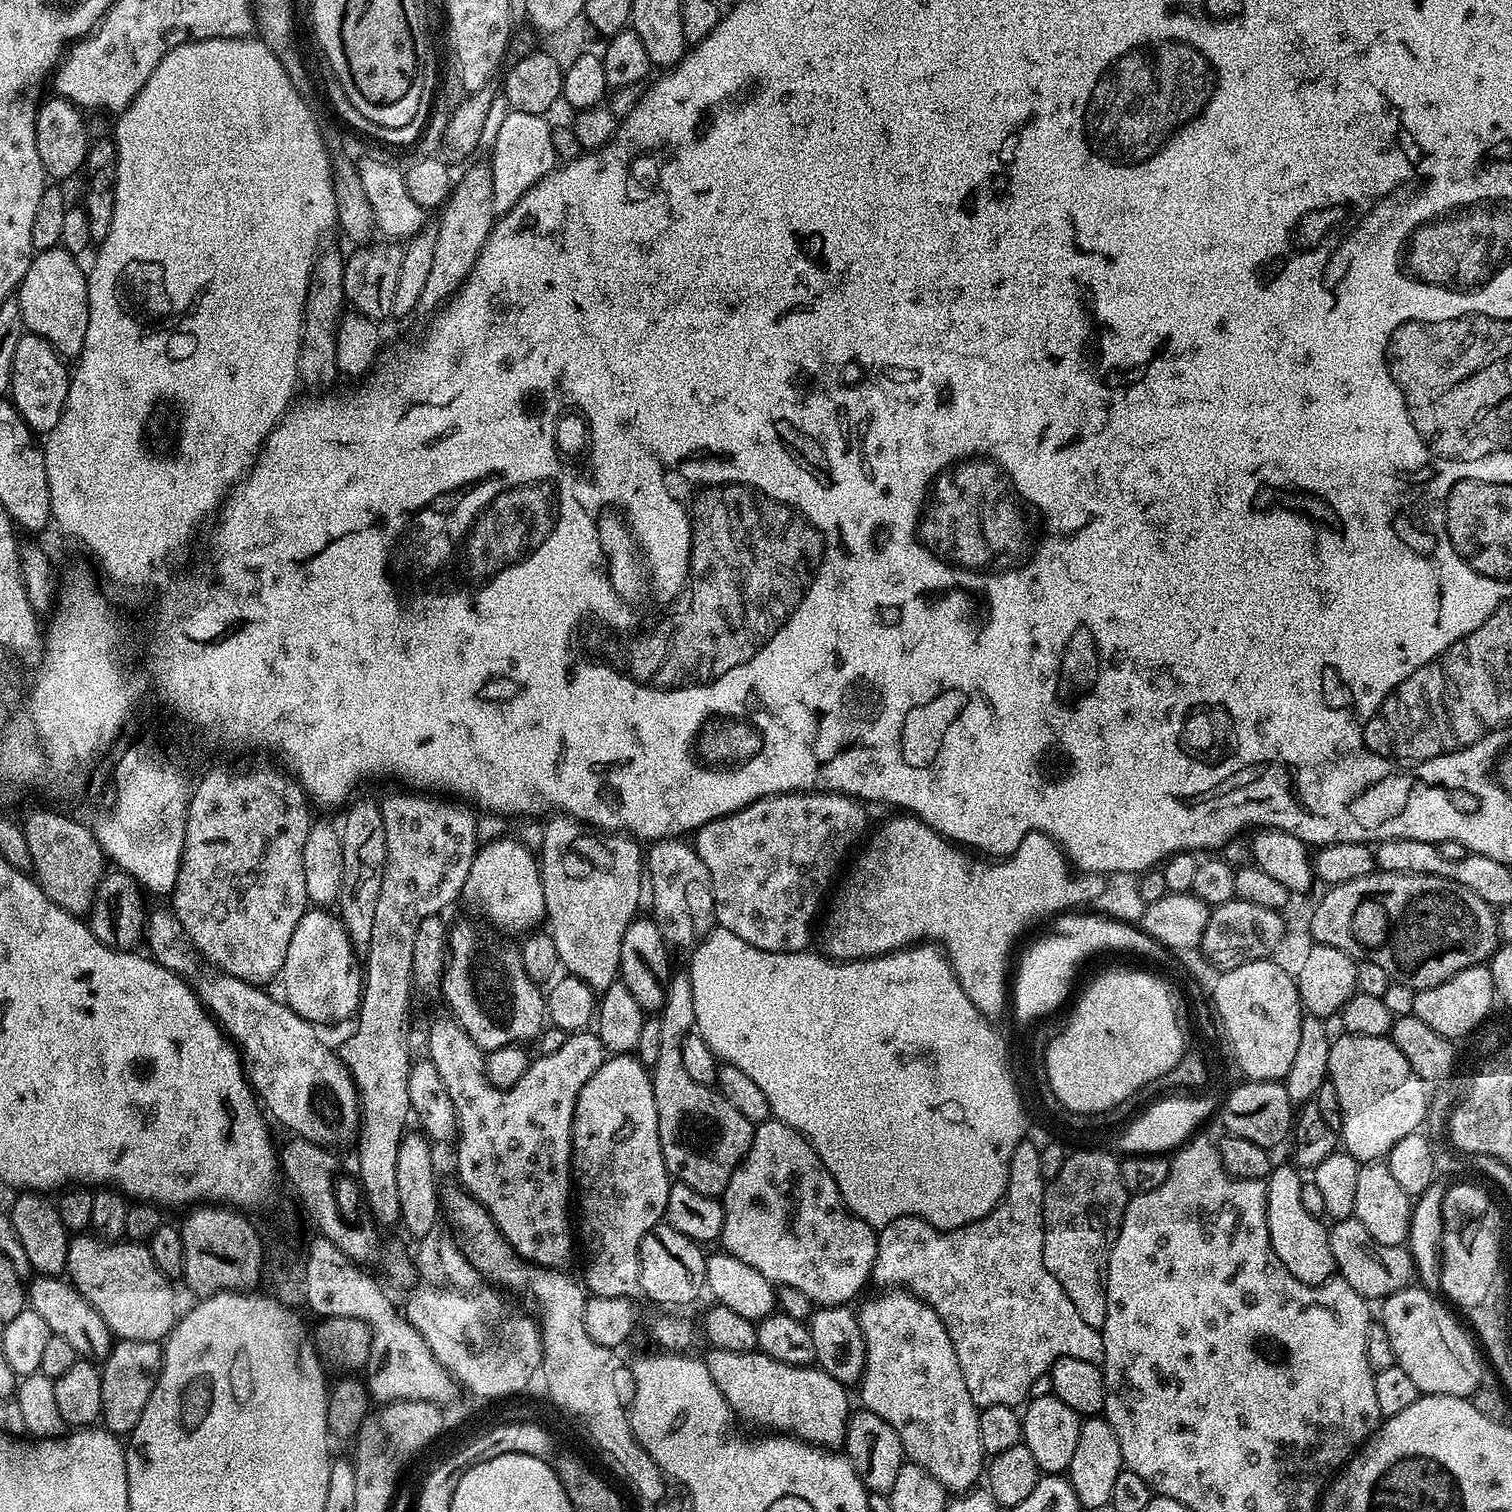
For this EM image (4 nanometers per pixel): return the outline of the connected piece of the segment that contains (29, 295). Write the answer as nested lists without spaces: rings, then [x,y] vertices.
[[[59,246],[48,248],[44,252],[36,252],[32,257],[30,266],[22,278],[20,287],[16,289],[14,298],[22,310],[22,322],[31,335],[41,336],[50,342],[52,349],[62,358],[79,357],[86,342],[86,326],[90,322],[88,313],[88,277],[85,269],[80,269],[80,264],[75,255]]]

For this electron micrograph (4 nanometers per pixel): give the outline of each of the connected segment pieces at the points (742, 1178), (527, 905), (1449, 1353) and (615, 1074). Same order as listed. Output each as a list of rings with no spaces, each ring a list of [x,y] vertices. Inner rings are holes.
[[[769,1118],[764,1123],[755,1125],[750,1150],[734,1170],[734,1174],[724,1191],[722,1203],[724,1206],[724,1221],[722,1222],[722,1230],[718,1241],[719,1247],[730,1253],[734,1258],[738,1258],[738,1262],[746,1262],[746,1266],[754,1266],[754,1270],[758,1270],[758,1274],[762,1274],[762,1278],[769,1280],[773,1286],[794,1286],[794,1290],[802,1290],[802,1294],[806,1294],[806,1298],[811,1300],[813,1305],[827,1306],[830,1304],[847,1305],[852,1302],[848,1300],[854,1299],[863,1290],[864,1283],[866,1285],[869,1283],[874,1258],[876,1257],[877,1229],[870,1227],[864,1220],[860,1220],[848,1211],[848,1206],[844,1203],[844,1199],[840,1197],[840,1191],[830,1174],[830,1170],[826,1170],[826,1166],[810,1146],[810,1142],[801,1132],[795,1132],[793,1128],[786,1126],[781,1120]]]
[[[515,838],[492,840],[476,853],[464,883],[463,899],[477,904],[500,928],[527,933],[545,919],[544,895],[538,856],[533,849]]]
[[[1423,1286],[1398,1290],[1384,1297],[1379,1305],[1379,1319],[1386,1326],[1386,1334],[1390,1334],[1390,1346],[1394,1346],[1397,1364],[1406,1370],[1420,1393],[1426,1396],[1471,1397],[1482,1384],[1481,1353],[1465,1325],[1459,1320],[1460,1325],[1448,1313],[1449,1305],[1443,1299],[1435,1300],[1432,1296],[1435,1295]]]
[[[635,1055],[607,1057],[582,1086],[575,1103],[572,1152],[580,1198],[578,1230],[589,1253],[583,1283],[598,1297],[635,1297],[640,1292],[642,1238],[665,1217],[672,1185],[658,1138],[651,1073]]]

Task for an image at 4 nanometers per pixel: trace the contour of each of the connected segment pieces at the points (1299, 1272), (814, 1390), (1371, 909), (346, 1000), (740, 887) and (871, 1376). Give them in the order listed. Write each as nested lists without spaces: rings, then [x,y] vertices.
[[[1277,1163],[1272,1173],[1266,1177],[1268,1186],[1266,1190],[1266,1226],[1270,1234],[1270,1246],[1274,1254],[1278,1254],[1278,1262],[1282,1262],[1282,1266],[1286,1266],[1286,1270],[1290,1270],[1290,1274],[1294,1274],[1298,1282],[1325,1284],[1328,1280],[1333,1279],[1336,1272],[1334,1254],[1330,1250],[1328,1241],[1328,1228],[1320,1225],[1321,1221],[1317,1217],[1306,1214],[1306,1210],[1302,1207],[1302,1186],[1305,1181],[1300,1177],[1301,1173],[1291,1163],[1288,1164]]]
[[[712,1348],[709,1353],[706,1363],[710,1378],[714,1378],[739,1419],[741,1416],[746,1423],[757,1424],[760,1427],[757,1429],[795,1436],[825,1450],[836,1450],[843,1445],[850,1415],[849,1389],[830,1378],[830,1374],[818,1366],[803,1368],[778,1362],[759,1350],[734,1354]]]
[[[1374,870],[1369,876],[1354,878],[1354,882],[1342,882],[1341,884],[1331,885],[1325,892],[1328,893],[1317,902],[1316,909],[1312,912],[1312,921],[1308,924],[1309,930],[1312,931],[1313,937],[1311,939],[1317,944],[1334,946],[1338,950],[1342,950],[1346,955],[1351,956],[1357,962],[1362,960],[1378,962],[1378,966],[1382,966],[1382,970],[1386,970],[1386,974],[1390,974],[1395,983],[1405,984],[1417,990],[1429,988],[1430,986],[1438,986],[1442,982],[1446,982],[1446,978],[1458,974],[1458,970],[1466,970],[1475,964],[1483,964],[1491,961],[1498,945],[1501,943],[1500,931],[1496,925],[1497,909],[1486,902],[1482,902],[1482,898],[1478,898],[1478,894],[1466,890],[1461,884],[1454,883],[1453,880],[1438,878],[1437,876],[1423,876],[1422,874]]]
[[[316,906],[304,913],[294,929],[294,938],[286,949],[282,973],[283,999],[304,1020],[336,1020],[339,1016],[355,1017],[362,999],[362,968],[356,965],[357,949],[352,947],[348,932],[335,911]]]
[[[779,792],[776,796],[764,796],[752,804],[747,804],[742,810],[732,812],[717,820],[711,820],[697,828],[694,833],[694,847],[710,874],[714,906],[716,907],[715,923],[719,927],[730,930],[730,934],[738,934],[738,938],[742,938],[742,942],[750,942],[750,946],[754,946],[758,950],[767,952],[805,951],[811,945],[808,944],[811,940],[813,943],[814,928],[812,932],[812,923],[816,920],[816,911],[820,908],[820,899],[823,898],[824,891],[832,884],[832,875],[839,870],[840,863],[848,856],[848,851],[856,843],[858,843],[857,845],[861,843],[860,835],[864,831],[866,831],[865,833],[869,831],[868,812],[864,808],[867,807],[855,796],[844,796],[840,792]]]
[[[884,1290],[881,1293],[877,1300],[868,1300],[858,1308],[860,1329],[866,1342],[866,1364],[858,1385],[860,1400],[864,1403],[861,1405],[890,1422],[902,1442],[905,1457],[934,1474],[949,1493],[973,1491],[979,1480],[981,1483],[986,1468],[982,1441],[978,1438],[980,1409],[970,1398],[970,1390],[966,1390],[966,1378],[962,1378],[962,1366],[958,1366],[958,1354],[954,1354],[950,1334],[936,1311],[911,1292]]]

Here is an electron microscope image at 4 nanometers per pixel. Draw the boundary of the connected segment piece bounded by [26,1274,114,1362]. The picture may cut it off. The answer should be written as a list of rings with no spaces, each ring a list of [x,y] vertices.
[[[33,1275],[26,1284],[28,1290],[28,1308],[41,1315],[52,1335],[66,1338],[74,1346],[77,1357],[93,1362],[103,1361],[112,1352],[114,1337],[106,1326],[102,1314],[86,1302],[86,1298],[76,1289],[76,1285],[60,1276]]]

